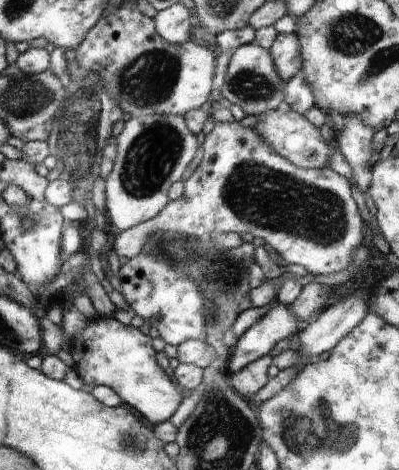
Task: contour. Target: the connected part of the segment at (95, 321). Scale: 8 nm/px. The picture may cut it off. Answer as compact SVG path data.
M99 316L87 318L81 333L75 337L68 340L68 350L73 360L71 368L83 385L114 388L123 404L135 407L139 415L155 425L169 420L171 411L177 411L183 393L157 365L153 340L145 329L122 324L114 316Z

